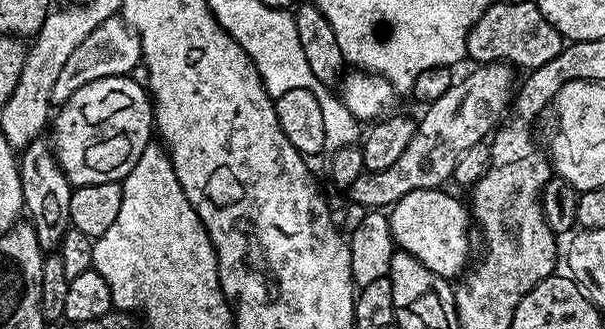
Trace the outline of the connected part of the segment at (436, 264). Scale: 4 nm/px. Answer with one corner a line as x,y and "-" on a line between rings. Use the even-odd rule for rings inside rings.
427,188
426,190
410,190
410,194
398,198
398,202
392,205
387,213
389,232
392,235
392,243
397,249
422,262
426,270
434,270
434,274
445,278
456,278
469,267
468,260
468,224
470,228
470,212
456,196
451,196
444,188

